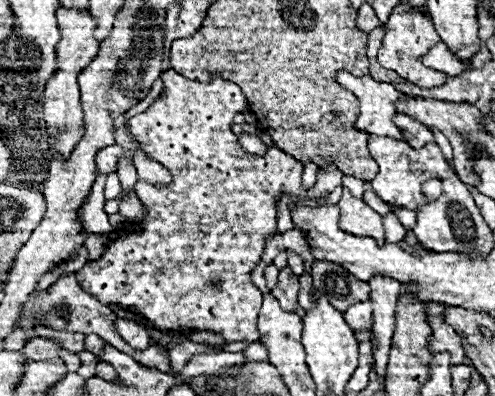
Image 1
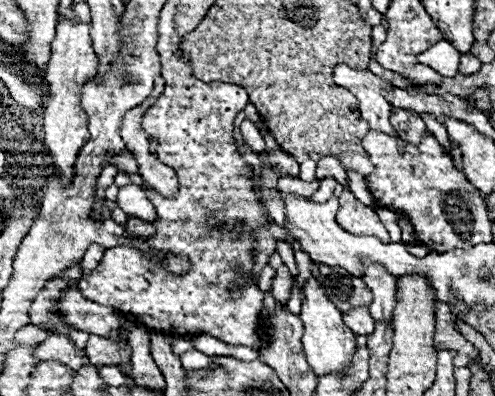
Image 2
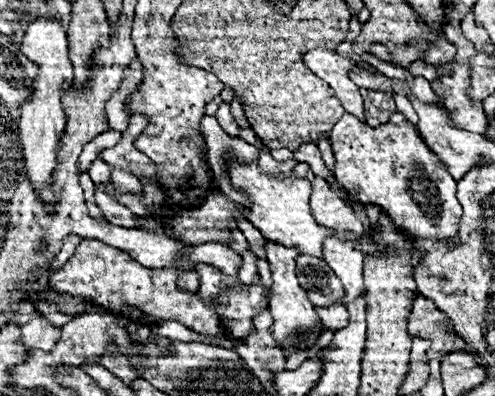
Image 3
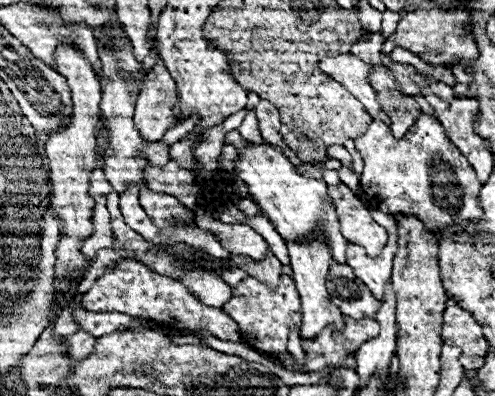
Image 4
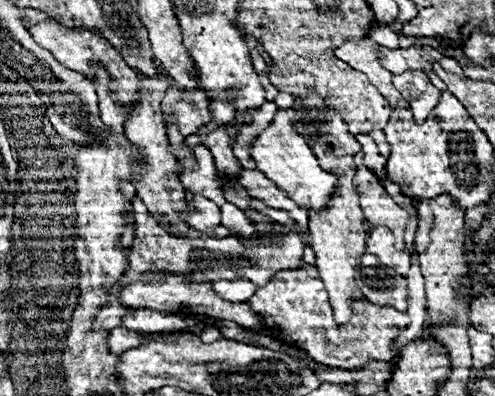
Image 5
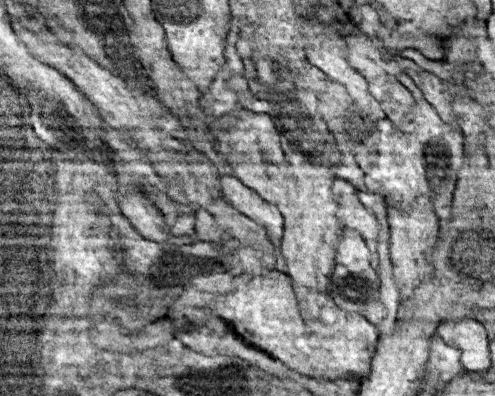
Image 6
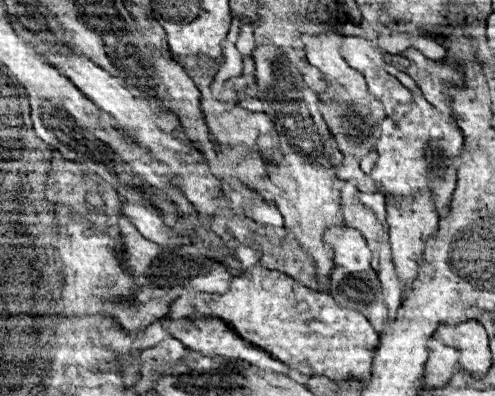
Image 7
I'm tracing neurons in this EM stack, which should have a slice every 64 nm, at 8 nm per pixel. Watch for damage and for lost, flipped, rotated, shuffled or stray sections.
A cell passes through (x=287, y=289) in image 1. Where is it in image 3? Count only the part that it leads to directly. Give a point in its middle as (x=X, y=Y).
(x=248, y=275)

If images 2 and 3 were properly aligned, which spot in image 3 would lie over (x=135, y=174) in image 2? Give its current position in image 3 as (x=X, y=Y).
(x=108, y=161)

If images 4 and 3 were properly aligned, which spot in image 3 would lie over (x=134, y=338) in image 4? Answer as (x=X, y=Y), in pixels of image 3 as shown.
(x=105, y=325)

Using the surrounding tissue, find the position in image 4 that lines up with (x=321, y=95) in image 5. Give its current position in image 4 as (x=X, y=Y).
(x=300, y=104)

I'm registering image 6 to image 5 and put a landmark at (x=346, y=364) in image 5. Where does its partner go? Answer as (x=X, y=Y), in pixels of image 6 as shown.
(x=315, y=374)

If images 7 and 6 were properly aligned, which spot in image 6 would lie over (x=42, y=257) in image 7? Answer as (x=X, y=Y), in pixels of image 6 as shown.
(x=42, y=257)

